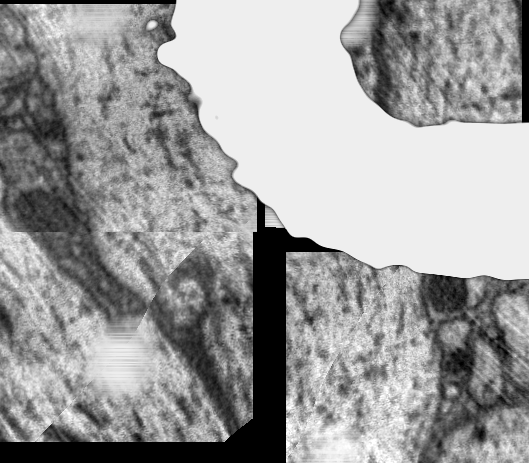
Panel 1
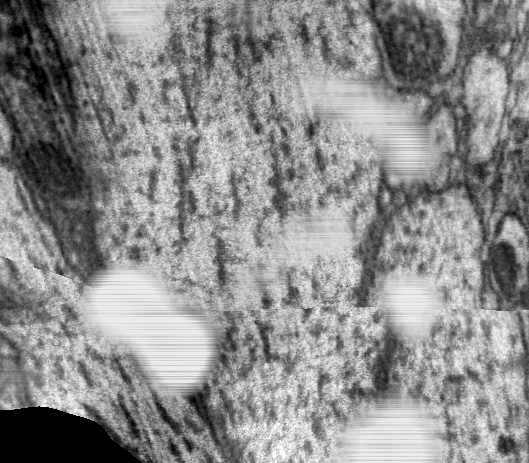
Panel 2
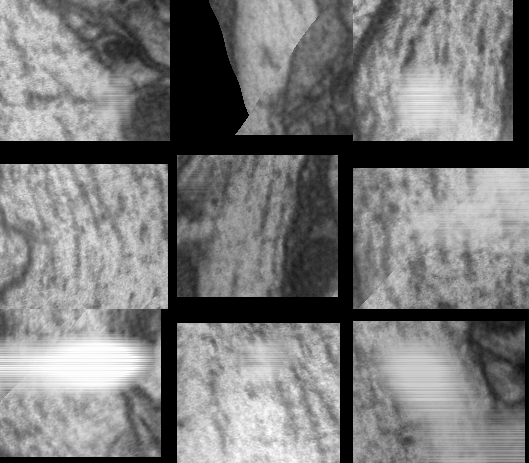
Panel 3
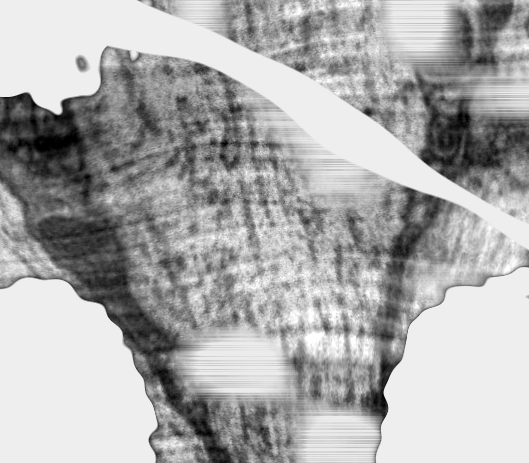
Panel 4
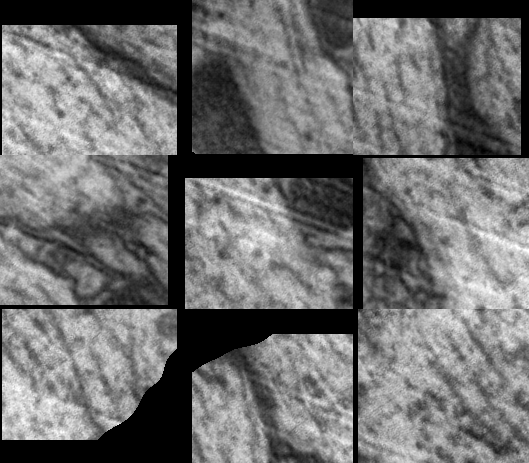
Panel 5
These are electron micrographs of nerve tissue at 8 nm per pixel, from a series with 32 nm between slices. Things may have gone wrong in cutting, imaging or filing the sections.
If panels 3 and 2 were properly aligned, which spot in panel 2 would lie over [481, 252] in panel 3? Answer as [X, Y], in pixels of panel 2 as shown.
[245, 177]

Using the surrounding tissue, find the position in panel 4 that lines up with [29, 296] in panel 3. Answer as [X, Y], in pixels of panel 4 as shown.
[200, 329]

